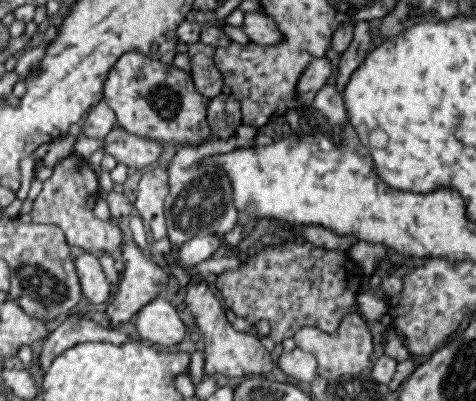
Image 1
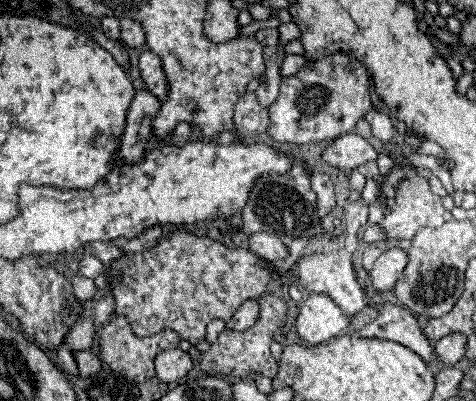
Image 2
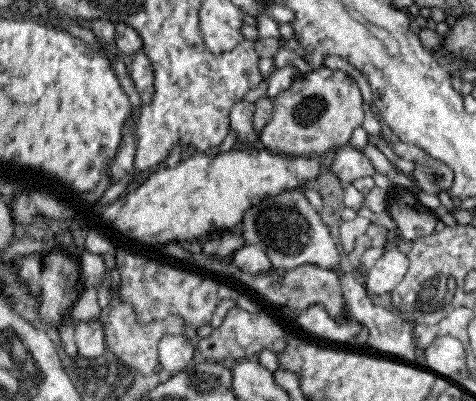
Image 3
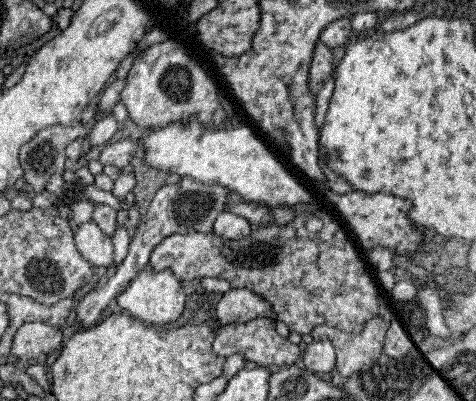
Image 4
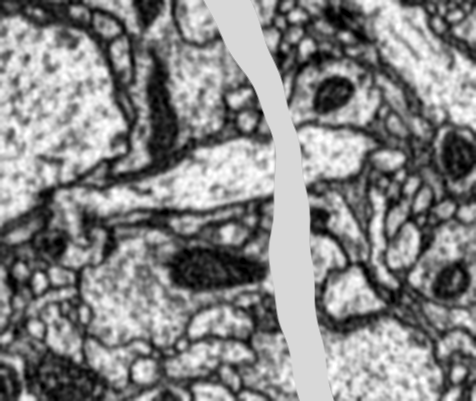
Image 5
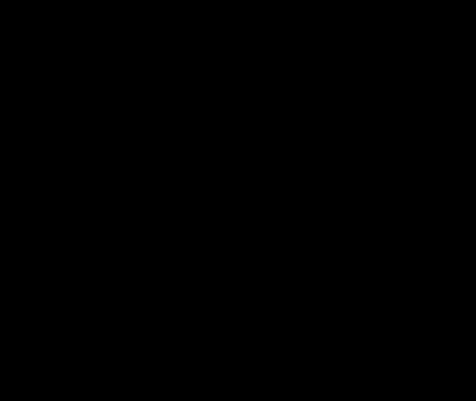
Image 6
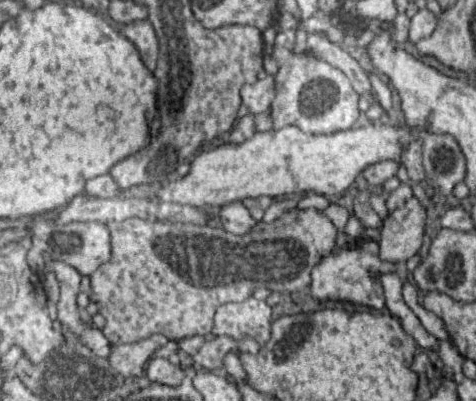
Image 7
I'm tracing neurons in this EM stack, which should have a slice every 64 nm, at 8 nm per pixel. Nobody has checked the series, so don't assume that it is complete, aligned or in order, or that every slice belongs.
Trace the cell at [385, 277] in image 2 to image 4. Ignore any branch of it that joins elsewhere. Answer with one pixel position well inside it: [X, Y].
[97, 249]

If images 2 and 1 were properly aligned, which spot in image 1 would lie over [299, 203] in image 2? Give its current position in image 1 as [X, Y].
[176, 203]

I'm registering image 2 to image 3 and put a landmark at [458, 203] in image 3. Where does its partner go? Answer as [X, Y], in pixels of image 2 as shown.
[463, 192]

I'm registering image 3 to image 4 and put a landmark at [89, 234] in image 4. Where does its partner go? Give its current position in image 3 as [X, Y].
[395, 254]

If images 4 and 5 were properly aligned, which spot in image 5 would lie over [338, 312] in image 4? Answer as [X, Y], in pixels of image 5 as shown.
[128, 325]

